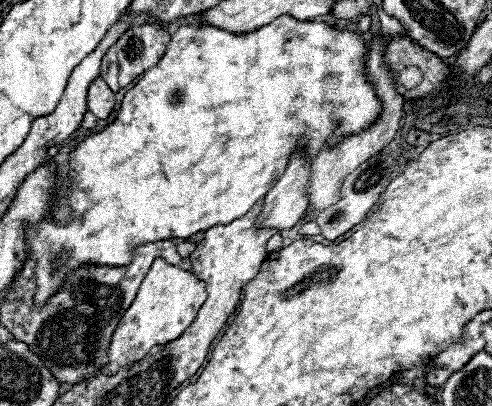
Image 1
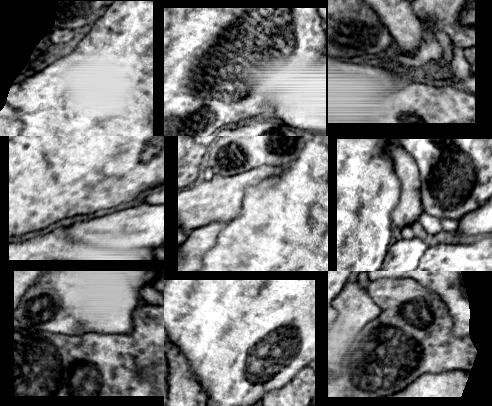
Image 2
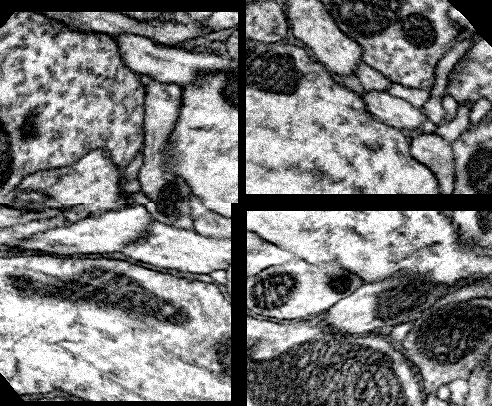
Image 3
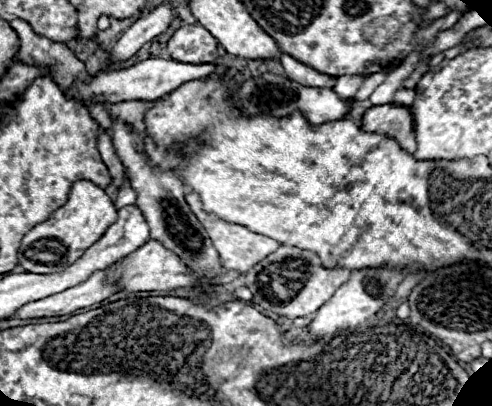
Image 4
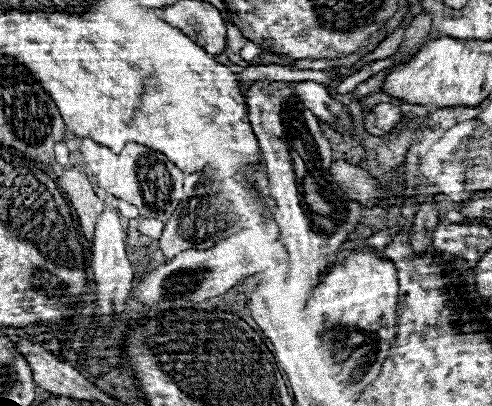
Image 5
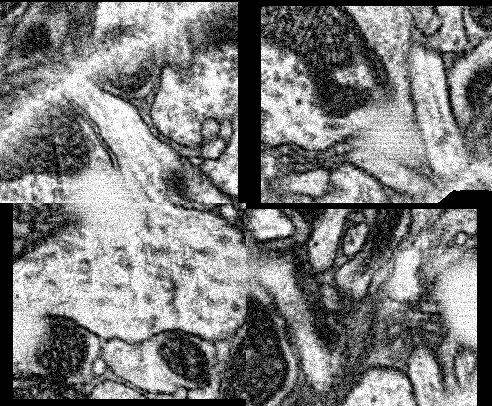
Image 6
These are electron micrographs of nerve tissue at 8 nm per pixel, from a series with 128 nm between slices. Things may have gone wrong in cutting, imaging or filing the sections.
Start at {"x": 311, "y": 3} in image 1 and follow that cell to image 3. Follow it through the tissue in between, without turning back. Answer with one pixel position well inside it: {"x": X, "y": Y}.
{"x": 311, "y": 26}

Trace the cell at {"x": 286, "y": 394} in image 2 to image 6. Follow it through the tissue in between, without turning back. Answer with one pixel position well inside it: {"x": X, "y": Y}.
{"x": 352, "y": 242}

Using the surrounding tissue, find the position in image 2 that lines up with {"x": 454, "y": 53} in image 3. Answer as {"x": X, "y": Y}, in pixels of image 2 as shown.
{"x": 441, "y": 283}

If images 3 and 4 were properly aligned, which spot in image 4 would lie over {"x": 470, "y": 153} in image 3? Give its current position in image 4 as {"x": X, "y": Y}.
{"x": 428, "y": 116}

